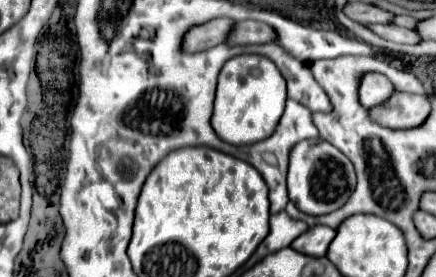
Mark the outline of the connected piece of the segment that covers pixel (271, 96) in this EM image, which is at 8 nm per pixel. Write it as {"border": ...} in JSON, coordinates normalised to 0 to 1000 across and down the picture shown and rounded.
{"border":[[[585,195],[539,202],[525,224],[516,224],[502,267],[484,455],[511,513],[539,527],[599,513],[603,498],[631,477],[631,455],[640,448],[640,426],[649,419],[654,397],[654,354],[658,354],[658,303],[640,267],[635,238],[617,209]]]}

